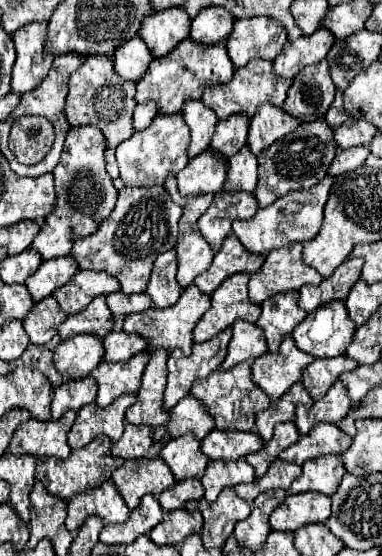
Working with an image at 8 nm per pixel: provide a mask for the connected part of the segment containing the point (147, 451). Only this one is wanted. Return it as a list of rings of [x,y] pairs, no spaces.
[[[127,424],[123,436],[113,444],[111,454],[115,458],[123,458],[123,460],[141,460],[141,458],[153,460],[159,454],[161,446],[165,446],[169,442],[169,436],[165,436],[161,442],[155,444],[151,440],[151,432],[153,430],[149,426]]]

